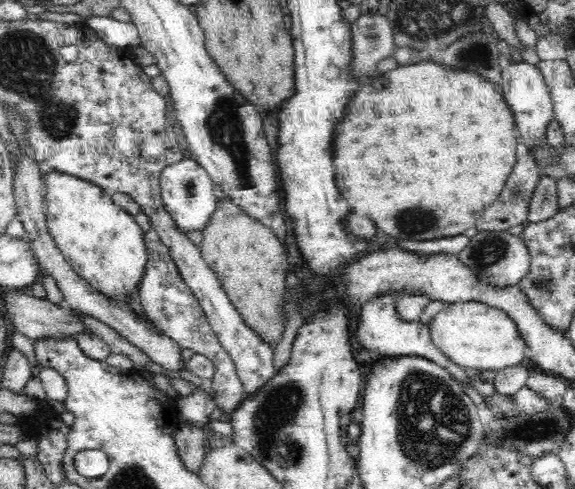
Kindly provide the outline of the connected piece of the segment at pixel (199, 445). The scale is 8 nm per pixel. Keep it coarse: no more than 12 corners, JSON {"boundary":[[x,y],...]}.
{"boundary":[[181,424],[173,438],[184,467],[198,473],[208,447],[203,429]]}

